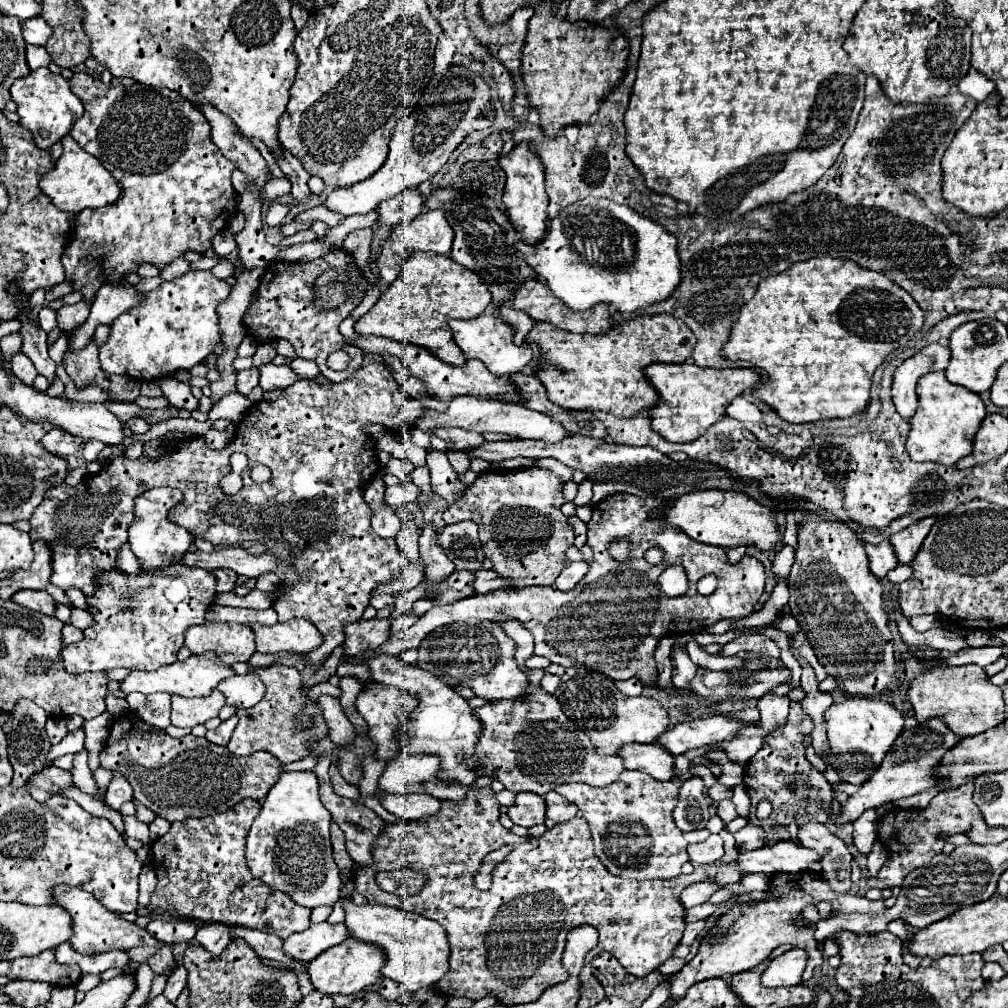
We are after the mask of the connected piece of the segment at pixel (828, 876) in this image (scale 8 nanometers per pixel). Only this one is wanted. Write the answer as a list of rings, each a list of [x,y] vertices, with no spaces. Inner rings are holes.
[[[809,820],[805,822],[799,832],[797,832],[797,840],[811,848],[817,850],[825,862],[821,862],[823,868],[823,878],[827,880],[827,884],[831,886],[831,890],[835,892],[849,892],[851,888],[851,852],[847,850],[845,842],[837,836],[833,836],[825,824],[819,824],[817,820]]]

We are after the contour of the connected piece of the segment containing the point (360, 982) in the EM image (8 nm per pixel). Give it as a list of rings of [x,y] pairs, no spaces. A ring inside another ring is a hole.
[[[345,940],[333,948],[325,950],[325,954],[319,954],[313,962],[309,962],[307,972],[311,976],[313,988],[327,996],[357,994],[363,988],[367,988],[379,980],[381,962],[385,962],[385,958],[381,958],[381,950],[377,950],[377,946],[365,946],[365,942]]]

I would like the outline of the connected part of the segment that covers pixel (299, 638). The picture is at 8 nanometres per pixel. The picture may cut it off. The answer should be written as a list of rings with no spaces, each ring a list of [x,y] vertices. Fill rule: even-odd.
[[[293,618],[283,624],[273,626],[251,626],[257,636],[257,650],[261,654],[291,652],[291,654],[309,654],[321,646],[323,638],[315,626],[303,618]]]

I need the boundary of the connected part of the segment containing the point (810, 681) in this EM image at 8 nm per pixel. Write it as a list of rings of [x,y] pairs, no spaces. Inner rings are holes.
[[[793,652],[793,656],[797,658],[797,662],[801,664],[801,668],[803,668],[803,676],[801,676],[801,688],[807,692],[807,694],[811,694],[811,692],[817,692],[817,680],[815,680],[815,674],[813,674],[813,670],[811,670],[811,666],[805,662],[805,658],[801,658],[797,652]]]

